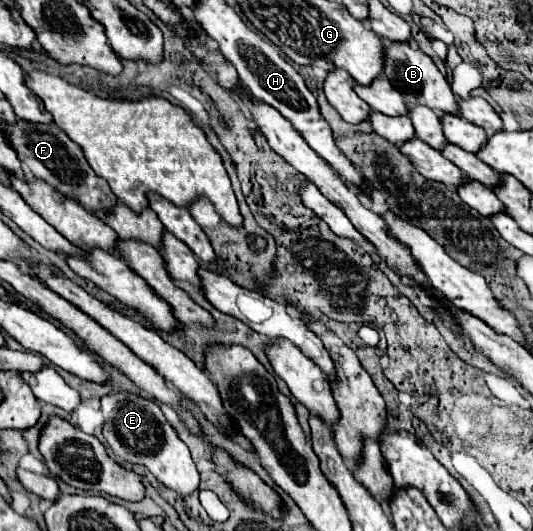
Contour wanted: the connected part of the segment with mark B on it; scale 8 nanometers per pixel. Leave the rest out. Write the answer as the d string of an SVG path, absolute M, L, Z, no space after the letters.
M387 42L383 78L387 78L393 84L393 88L397 88L401 92L407 106L423 104L431 110L441 110L445 114L459 114L459 104L457 104L445 76L435 68L431 58L425 56L421 50L417 50L413 44Z

